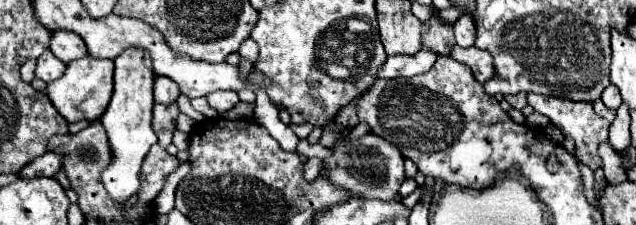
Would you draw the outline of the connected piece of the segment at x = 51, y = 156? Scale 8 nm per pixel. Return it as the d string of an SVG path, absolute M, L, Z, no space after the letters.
M47 152L45 156L29 162L23 170L21 176L25 178L33 178L33 176L55 176L63 166L63 156L55 154L55 152Z

